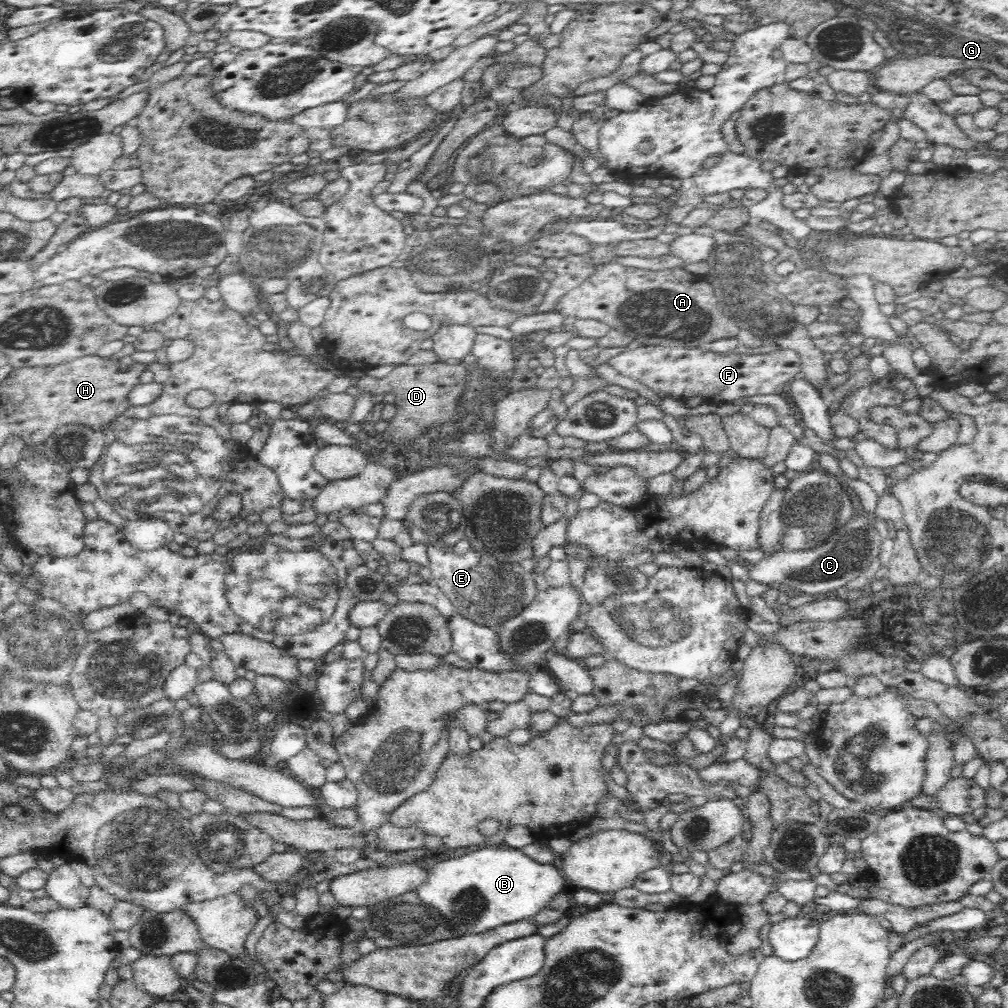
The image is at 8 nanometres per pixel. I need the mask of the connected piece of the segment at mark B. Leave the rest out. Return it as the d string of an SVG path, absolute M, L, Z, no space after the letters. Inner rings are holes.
M480 848L462 858L448 858L436 863L428 870L428 878L420 888L416 888L418 898L436 909L448 929L452 929L453 938L478 935L487 930L533 917L547 907L548 902L565 890L564 880L553 863L540 864L522 853L521 849L502 850L502 848Z

